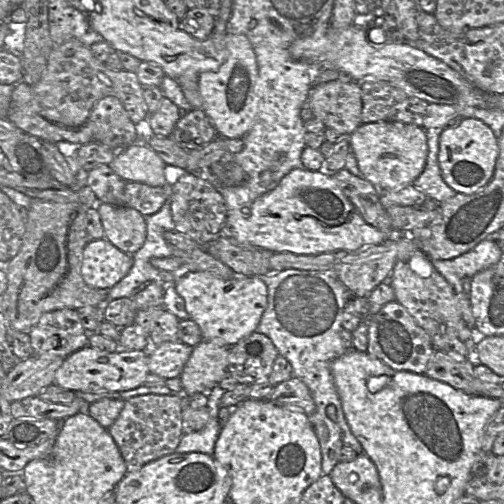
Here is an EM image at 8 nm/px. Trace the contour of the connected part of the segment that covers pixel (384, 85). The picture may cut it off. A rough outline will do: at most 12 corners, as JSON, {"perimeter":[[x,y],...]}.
{"perimeter":[[386,81],[357,82],[362,123],[423,127],[428,102]]}

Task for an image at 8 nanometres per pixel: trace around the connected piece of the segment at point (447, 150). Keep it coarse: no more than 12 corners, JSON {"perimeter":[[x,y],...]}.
{"perimeter":[[477,118],[440,136],[442,177],[470,195],[493,177],[498,138]]}

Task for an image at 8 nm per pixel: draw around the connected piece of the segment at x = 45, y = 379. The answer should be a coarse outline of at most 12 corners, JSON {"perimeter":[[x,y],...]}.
{"perimeter":[[30,357],[10,370],[1,395],[10,403],[54,384],[63,357]]}

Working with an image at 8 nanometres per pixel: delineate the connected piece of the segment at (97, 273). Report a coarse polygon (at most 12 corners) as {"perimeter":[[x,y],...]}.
{"perimeter":[[105,237],[83,251],[81,275],[109,290],[129,272],[132,255]]}

